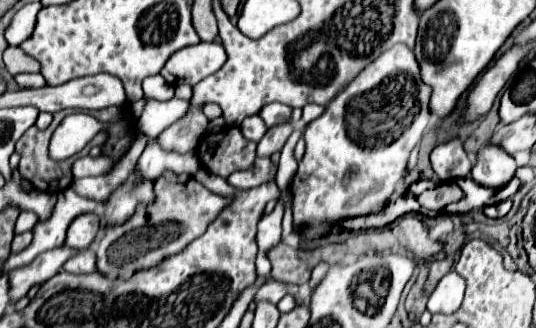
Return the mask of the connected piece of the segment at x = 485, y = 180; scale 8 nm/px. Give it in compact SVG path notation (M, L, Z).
M486 144L478 152L478 162L470 172L470 178L486 188L504 188L516 172L516 162L502 148Z

